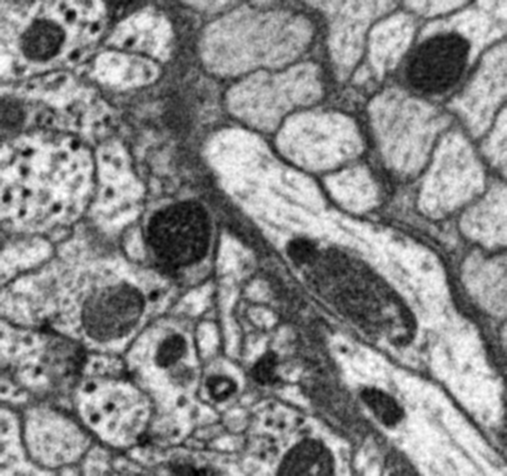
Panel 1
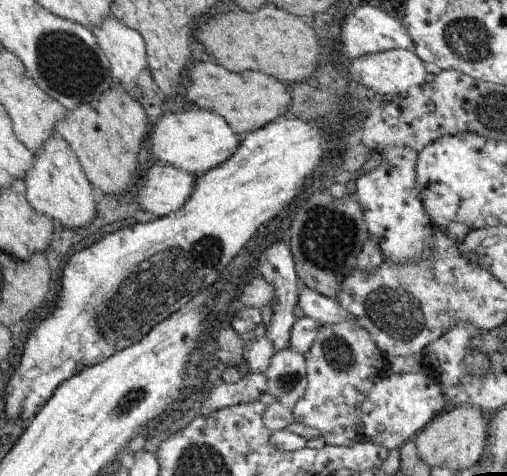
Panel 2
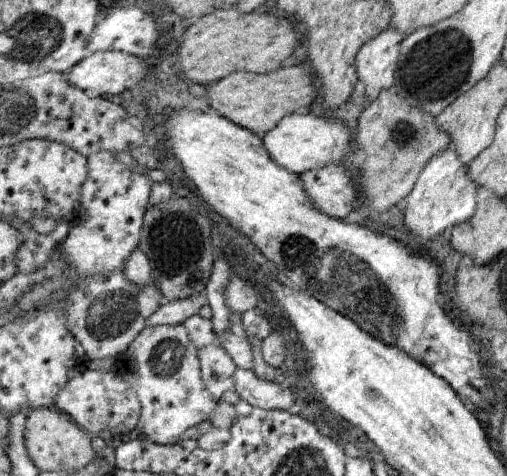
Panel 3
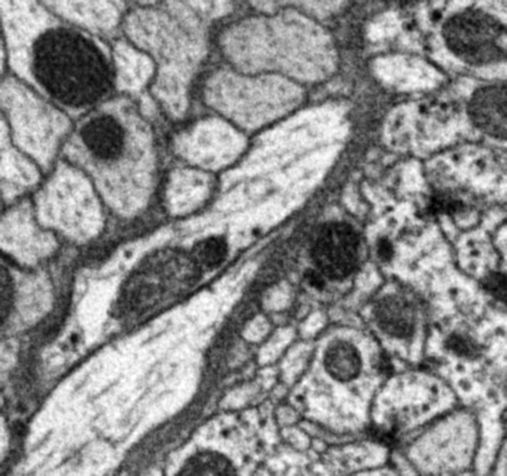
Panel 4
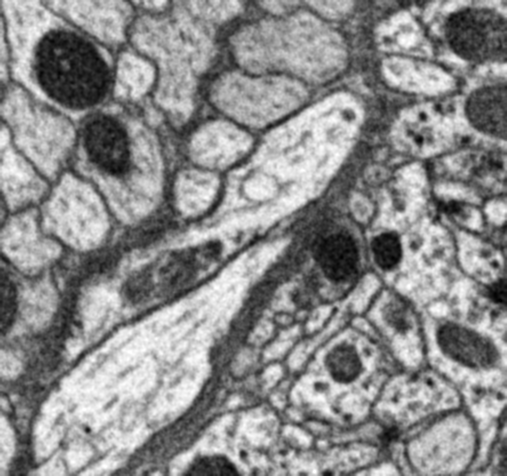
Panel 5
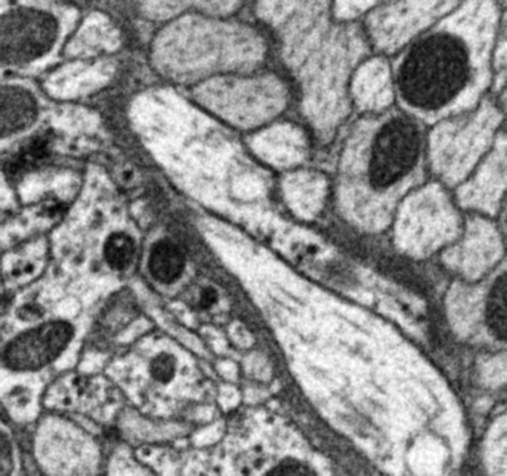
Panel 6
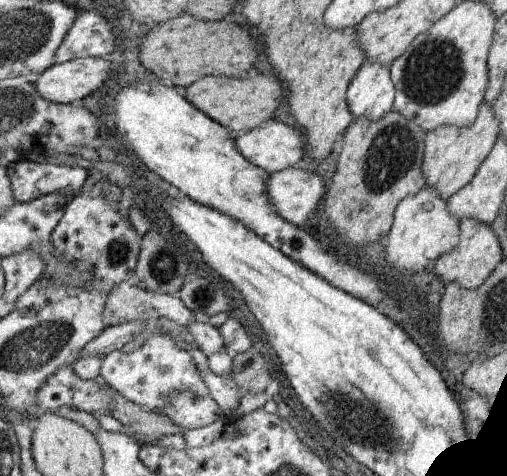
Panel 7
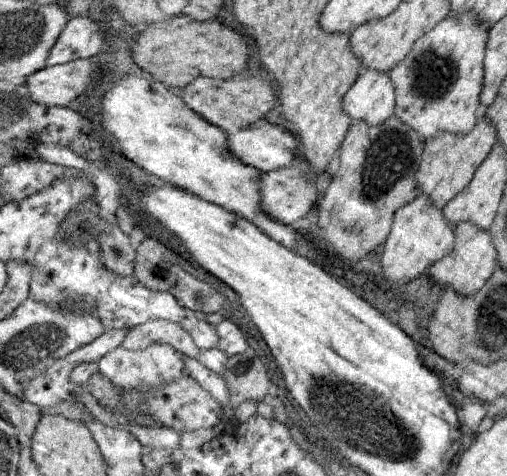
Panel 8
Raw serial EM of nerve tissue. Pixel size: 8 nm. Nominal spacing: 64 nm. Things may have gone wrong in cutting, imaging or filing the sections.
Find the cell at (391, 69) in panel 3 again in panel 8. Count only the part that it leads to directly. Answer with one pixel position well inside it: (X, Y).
(372, 99)

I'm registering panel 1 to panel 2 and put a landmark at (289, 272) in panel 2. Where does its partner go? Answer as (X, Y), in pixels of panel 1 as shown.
(217, 272)

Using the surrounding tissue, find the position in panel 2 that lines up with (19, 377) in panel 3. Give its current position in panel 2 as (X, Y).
(487, 377)

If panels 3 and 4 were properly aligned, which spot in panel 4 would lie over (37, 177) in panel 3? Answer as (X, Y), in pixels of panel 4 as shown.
(469, 177)

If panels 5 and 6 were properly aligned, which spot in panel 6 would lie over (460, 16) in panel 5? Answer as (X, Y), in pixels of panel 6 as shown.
(46, 16)

